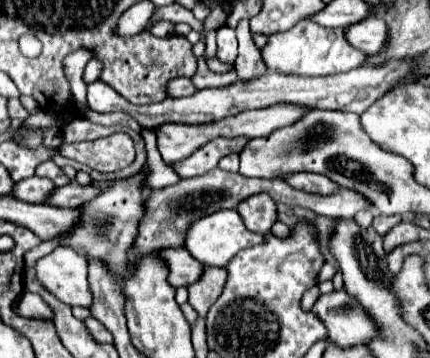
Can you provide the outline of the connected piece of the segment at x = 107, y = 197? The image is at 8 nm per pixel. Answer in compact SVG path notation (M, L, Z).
M143 171L127 177L127 179L111 179L111 181L91 181L93 187L99 189L99 195L93 197L89 203L79 207L79 223L77 227L69 229L67 233L55 237L61 245L67 245L79 253L85 253L85 257L91 255L91 259L97 261L129 261L127 251L135 245L137 227L141 217L145 215L145 201L143 195Z

